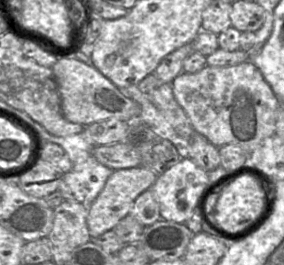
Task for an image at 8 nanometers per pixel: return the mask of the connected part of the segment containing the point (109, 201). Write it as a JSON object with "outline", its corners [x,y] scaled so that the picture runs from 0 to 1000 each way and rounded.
{"outline":[[[504,626],[394,645],[359,721],[306,785],[306,849],[320,894],[338,898],[384,868],[401,868],[430,826],[461,811],[482,743],[528,717],[556,660]]]}

